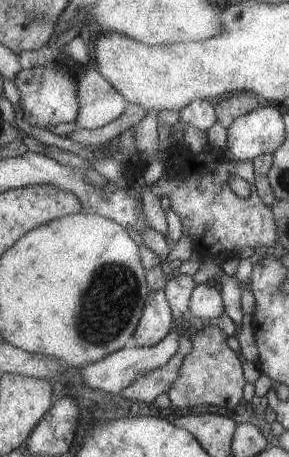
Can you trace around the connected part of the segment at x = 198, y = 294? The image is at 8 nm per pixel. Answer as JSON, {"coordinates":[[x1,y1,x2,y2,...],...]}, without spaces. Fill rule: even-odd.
{"coordinates":[[211,281,198,284,191,292,190,308,187,315,197,319,213,319,219,317,223,311,220,291,215,289]]}

